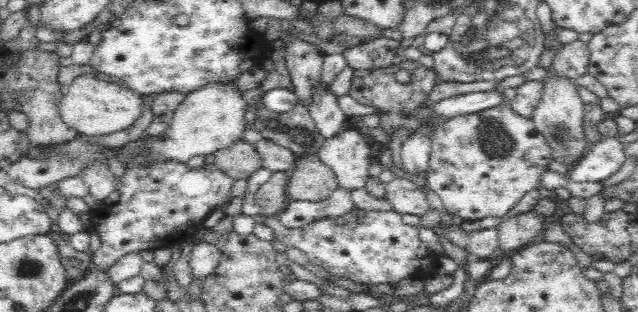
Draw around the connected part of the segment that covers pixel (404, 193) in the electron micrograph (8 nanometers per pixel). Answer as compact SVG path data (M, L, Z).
M395 177L386 182L386 197L394 207L394 211L401 214L422 216L431 207L427 200L427 189L423 189L405 177Z

